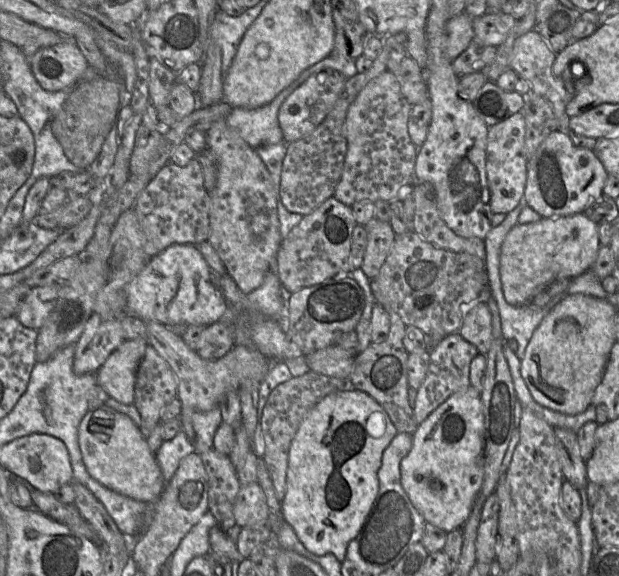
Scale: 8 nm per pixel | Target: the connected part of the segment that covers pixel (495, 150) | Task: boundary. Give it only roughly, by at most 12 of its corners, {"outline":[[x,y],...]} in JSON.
{"outline":[[521,111],[489,127],[491,212],[523,198],[528,161]]}

